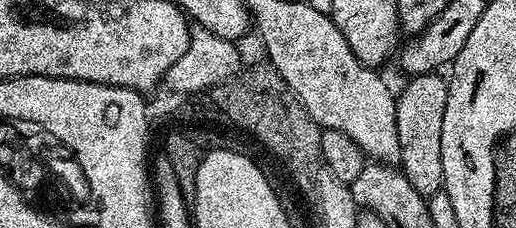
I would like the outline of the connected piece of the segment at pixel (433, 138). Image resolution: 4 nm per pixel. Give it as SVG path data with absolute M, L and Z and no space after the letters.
M442 74L413 75L395 100L397 141L401 141L398 166L404 177L424 197L443 190L445 169L441 169L441 125L445 122L448 80Z

